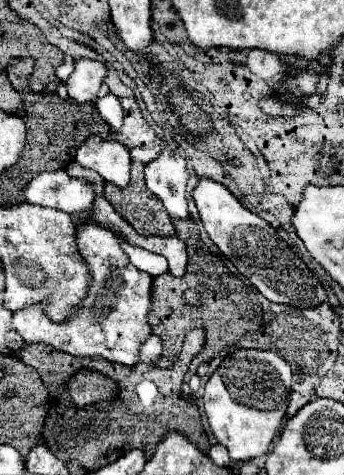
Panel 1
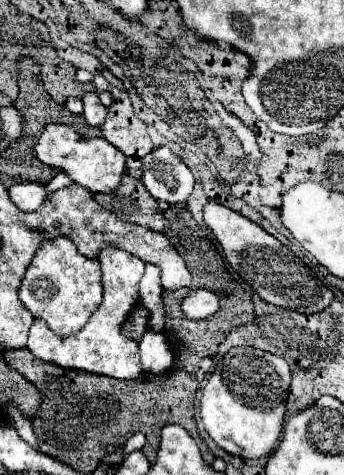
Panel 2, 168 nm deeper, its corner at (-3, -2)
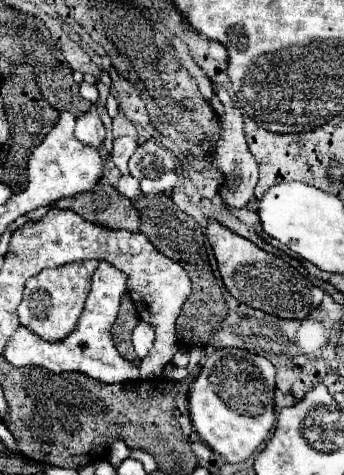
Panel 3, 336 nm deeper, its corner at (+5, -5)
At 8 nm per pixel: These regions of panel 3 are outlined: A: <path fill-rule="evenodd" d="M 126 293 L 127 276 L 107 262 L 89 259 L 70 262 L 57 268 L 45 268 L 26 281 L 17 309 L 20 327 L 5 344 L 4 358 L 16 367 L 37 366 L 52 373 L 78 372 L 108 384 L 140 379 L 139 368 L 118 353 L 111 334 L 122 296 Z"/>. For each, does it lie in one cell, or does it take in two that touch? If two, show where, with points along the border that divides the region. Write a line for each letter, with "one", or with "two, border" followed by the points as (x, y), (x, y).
A: two, border (99, 261), (91, 275), (90, 289), (76, 327), (65, 338), (48, 341), (20, 325)

